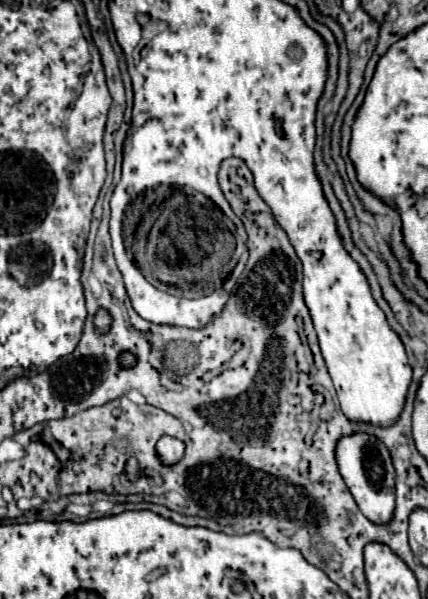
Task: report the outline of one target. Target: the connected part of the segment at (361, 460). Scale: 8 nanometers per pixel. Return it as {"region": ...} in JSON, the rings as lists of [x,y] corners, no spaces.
{"region":[[[354,434],[338,442],[336,460],[360,512],[374,524],[388,524],[394,516],[394,466],[388,448],[368,434]]]}

